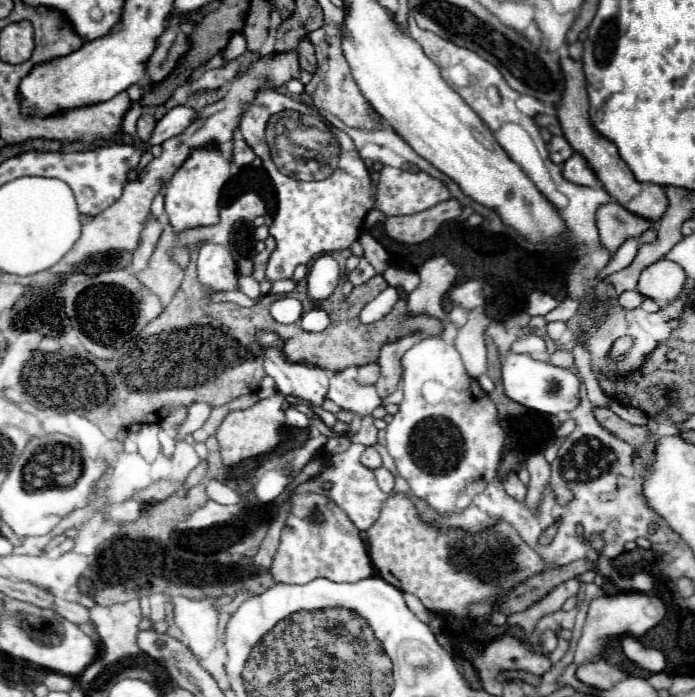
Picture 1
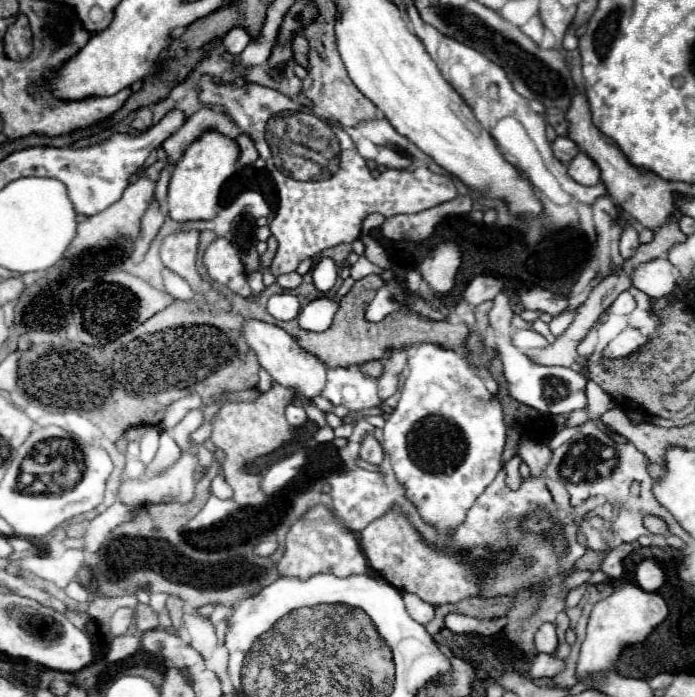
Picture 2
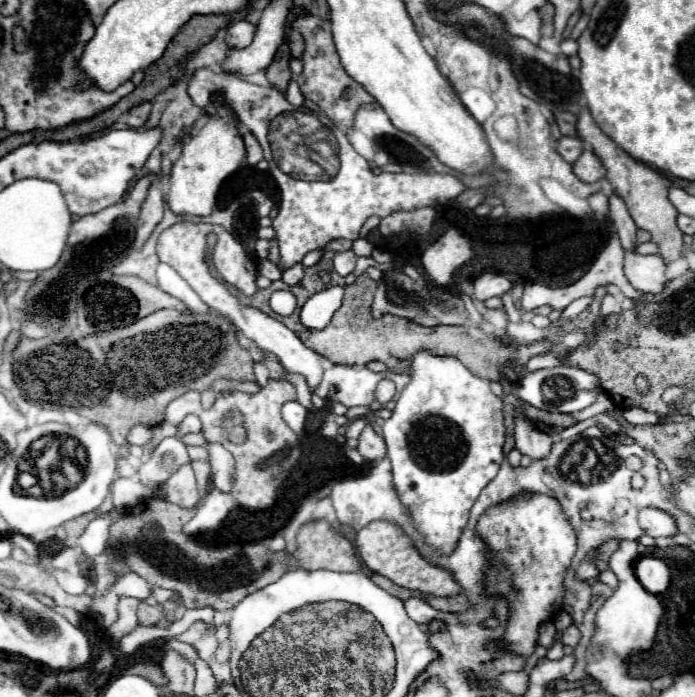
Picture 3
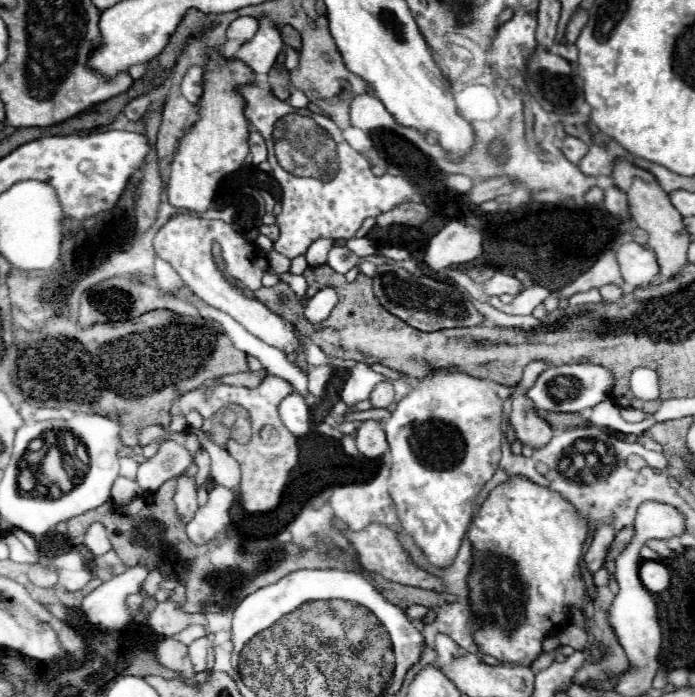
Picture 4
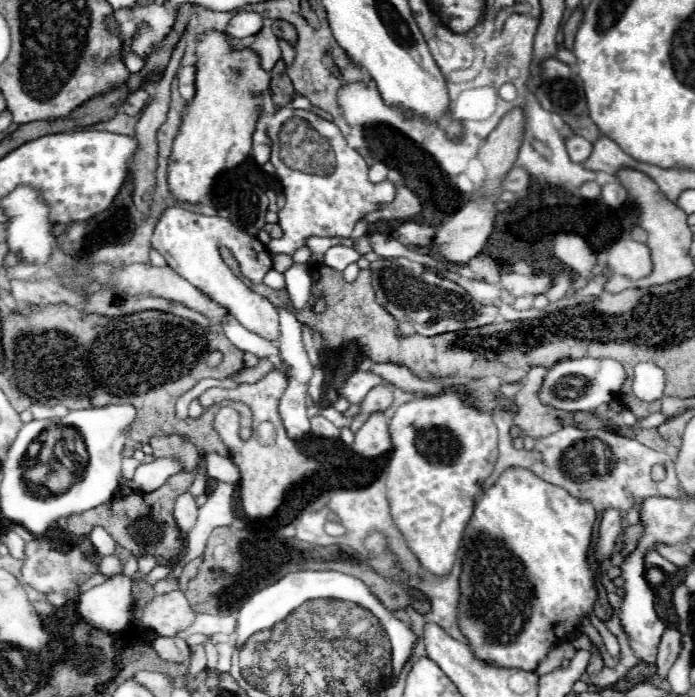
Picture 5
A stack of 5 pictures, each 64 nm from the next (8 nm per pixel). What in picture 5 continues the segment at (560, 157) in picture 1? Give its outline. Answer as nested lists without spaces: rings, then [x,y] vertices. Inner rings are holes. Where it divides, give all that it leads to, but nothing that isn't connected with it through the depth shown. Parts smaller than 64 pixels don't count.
[[[572,136],[566,140],[566,152],[572,162],[584,162],[592,152],[592,144],[582,136]]]

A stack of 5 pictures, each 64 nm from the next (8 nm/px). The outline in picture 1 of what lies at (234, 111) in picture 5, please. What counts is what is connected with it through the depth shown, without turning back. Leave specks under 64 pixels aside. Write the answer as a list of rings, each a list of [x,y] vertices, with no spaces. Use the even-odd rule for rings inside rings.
[[[198,148],[188,160],[176,170],[172,180],[164,186],[164,206],[166,216],[176,234],[188,228],[212,226],[220,222],[220,193],[226,180],[230,178],[230,160],[222,156],[218,148]]]

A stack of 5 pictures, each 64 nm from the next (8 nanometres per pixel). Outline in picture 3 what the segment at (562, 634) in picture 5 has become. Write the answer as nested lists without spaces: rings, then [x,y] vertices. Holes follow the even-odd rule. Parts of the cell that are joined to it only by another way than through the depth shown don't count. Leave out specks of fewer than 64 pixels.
[[[518,496],[510,504],[490,508],[478,522],[478,534],[496,552],[488,592],[506,596],[512,606],[504,648],[530,656],[536,648],[538,626],[550,620],[550,606],[564,592],[564,570],[576,552],[576,536],[558,500],[548,496]]]

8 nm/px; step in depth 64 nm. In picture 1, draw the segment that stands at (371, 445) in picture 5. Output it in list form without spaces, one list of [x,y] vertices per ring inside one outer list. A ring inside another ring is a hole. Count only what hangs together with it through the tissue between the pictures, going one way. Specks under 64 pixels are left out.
[[[366,448],[364,454],[362,454],[362,464],[370,470],[374,468],[380,468],[382,466],[382,460],[380,460],[380,454],[374,450],[374,448]]]

